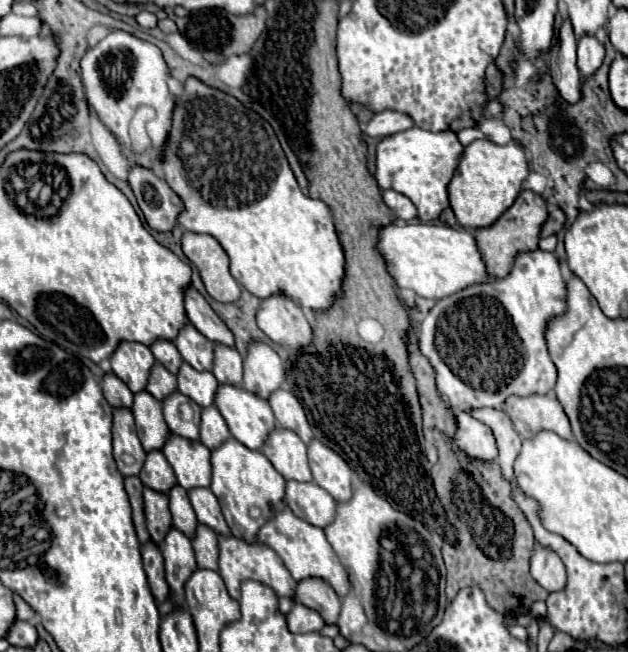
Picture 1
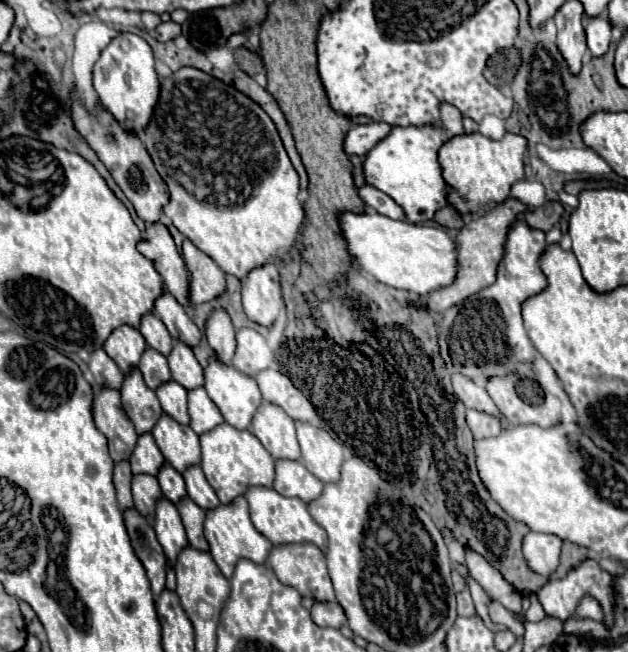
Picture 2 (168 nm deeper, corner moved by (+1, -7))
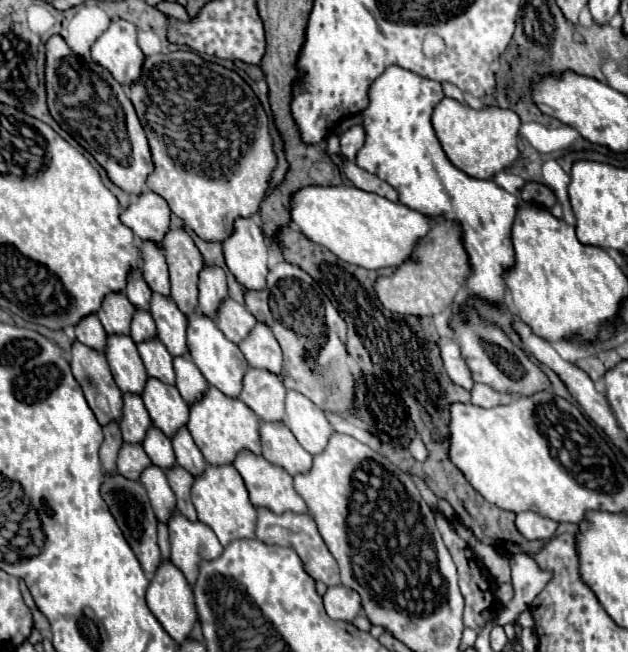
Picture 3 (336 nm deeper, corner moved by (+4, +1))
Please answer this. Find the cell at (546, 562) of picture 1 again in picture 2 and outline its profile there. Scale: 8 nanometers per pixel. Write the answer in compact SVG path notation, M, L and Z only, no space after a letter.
M528 531L522 541L522 551L530 569L544 575L550 575L558 567L560 547L562 547L560 537L534 531Z

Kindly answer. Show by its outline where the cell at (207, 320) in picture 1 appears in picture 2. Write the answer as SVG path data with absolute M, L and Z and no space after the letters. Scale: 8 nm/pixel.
M160 221L156 223L148 223L142 239L138 241L138 251L142 255L146 255L156 271L162 275L166 289L182 303L188 305L188 281L190 275L186 271L186 265L182 261L182 257L176 251L174 239L168 231L166 225L162 225Z

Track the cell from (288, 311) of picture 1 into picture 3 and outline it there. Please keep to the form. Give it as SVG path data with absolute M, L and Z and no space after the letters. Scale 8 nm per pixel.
M237 219L235 233L223 243L225 261L243 289L265 289L267 245L261 227L253 219Z

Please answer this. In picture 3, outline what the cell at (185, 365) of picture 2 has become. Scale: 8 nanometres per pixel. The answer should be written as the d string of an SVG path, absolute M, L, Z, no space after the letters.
M153 293L151 317L155 319L159 341L169 349L169 353L173 357L187 357L187 317L179 311L179 307L171 299Z

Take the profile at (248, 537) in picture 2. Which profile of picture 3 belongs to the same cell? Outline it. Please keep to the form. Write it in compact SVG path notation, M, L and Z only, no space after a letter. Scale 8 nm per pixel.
M207 465L205 473L197 477L193 483L191 499L197 509L199 521L213 529L223 547L237 539L255 539L253 529L257 525L257 511L251 505L245 483L233 465L223 465L223 467Z

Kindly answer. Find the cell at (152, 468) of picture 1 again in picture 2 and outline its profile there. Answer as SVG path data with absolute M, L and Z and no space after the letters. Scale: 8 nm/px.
M142 433L138 435L136 447L130 455L130 465L132 473L148 473L156 475L160 471L160 465L164 463L164 457L152 437L152 433Z

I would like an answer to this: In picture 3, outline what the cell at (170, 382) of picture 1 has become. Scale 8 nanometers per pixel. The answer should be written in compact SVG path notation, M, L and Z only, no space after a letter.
M135 311L131 323L131 339L139 345L141 341L149 341L149 337L157 337L157 327L149 311Z

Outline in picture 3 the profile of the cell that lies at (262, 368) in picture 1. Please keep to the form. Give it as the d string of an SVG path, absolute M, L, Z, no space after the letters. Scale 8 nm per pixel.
M229 297L223 301L217 315L217 327L225 333L225 337L229 337L229 341L239 345L253 331L253 325L257 325L257 321L243 305Z

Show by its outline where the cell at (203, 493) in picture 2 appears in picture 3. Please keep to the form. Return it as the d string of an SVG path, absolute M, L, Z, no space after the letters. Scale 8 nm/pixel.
M185 427L179 429L179 431L173 435L171 443L173 443L173 451L175 451L177 465L181 465L181 467L183 467L187 473L191 473L193 477L199 477L201 473L205 473L207 463L205 463L201 451L197 449L195 441L191 439L191 435L189 435L189 431L187 431Z

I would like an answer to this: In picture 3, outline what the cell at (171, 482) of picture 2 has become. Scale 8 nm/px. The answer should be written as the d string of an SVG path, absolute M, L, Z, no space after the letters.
M151 427L147 431L147 437L143 441L143 449L149 455L151 463L161 467L163 471L173 469L173 465L177 465L175 453L173 453L173 447L171 447L171 439L165 437L157 427Z

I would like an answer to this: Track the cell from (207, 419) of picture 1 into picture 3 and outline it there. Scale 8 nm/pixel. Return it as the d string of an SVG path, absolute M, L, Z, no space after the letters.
M175 357L173 367L177 375L175 387L187 405L193 405L193 401L205 397L205 389L209 387L209 383L205 381L201 371L195 367L195 363L189 357Z

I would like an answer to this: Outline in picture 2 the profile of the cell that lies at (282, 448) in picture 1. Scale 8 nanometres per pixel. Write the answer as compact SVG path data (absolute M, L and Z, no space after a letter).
M262 401L252 417L250 431L260 439L260 443L272 453L274 459L300 459L294 421L282 407Z

